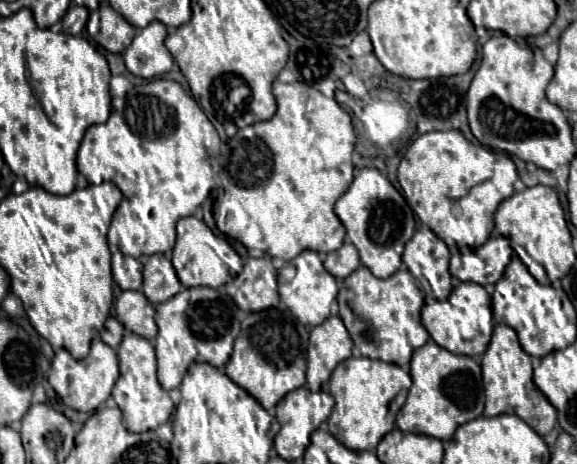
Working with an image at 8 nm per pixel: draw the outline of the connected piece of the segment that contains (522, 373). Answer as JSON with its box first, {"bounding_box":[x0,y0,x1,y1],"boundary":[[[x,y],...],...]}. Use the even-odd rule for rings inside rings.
{"bounding_box":[481,325,557,435],"boundary":[[[507,325],[495,327],[491,343],[481,359],[481,367],[483,367],[483,389],[485,389],[485,413],[483,415],[495,417],[501,413],[515,413],[521,419],[525,419],[539,435],[547,435],[553,429],[557,421],[557,413],[553,405],[539,391],[535,393],[535,385],[531,379],[533,377],[531,357],[521,349],[517,333],[511,327]],[[533,395],[537,395],[537,405],[531,399]]]}

